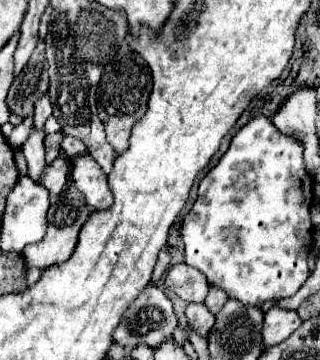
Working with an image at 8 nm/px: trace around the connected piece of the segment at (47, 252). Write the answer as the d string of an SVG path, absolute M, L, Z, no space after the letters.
M67 195L57 197L51 203L51 207L49 207L49 227L47 227L47 235L39 243L27 245L23 249L23 257L25 257L27 267L47 269L47 267L51 267L55 263L67 261L69 255L75 251L77 237L79 237L79 229L89 219L89 215L91 215L91 207L83 199L73 199L73 197L67 197Z

